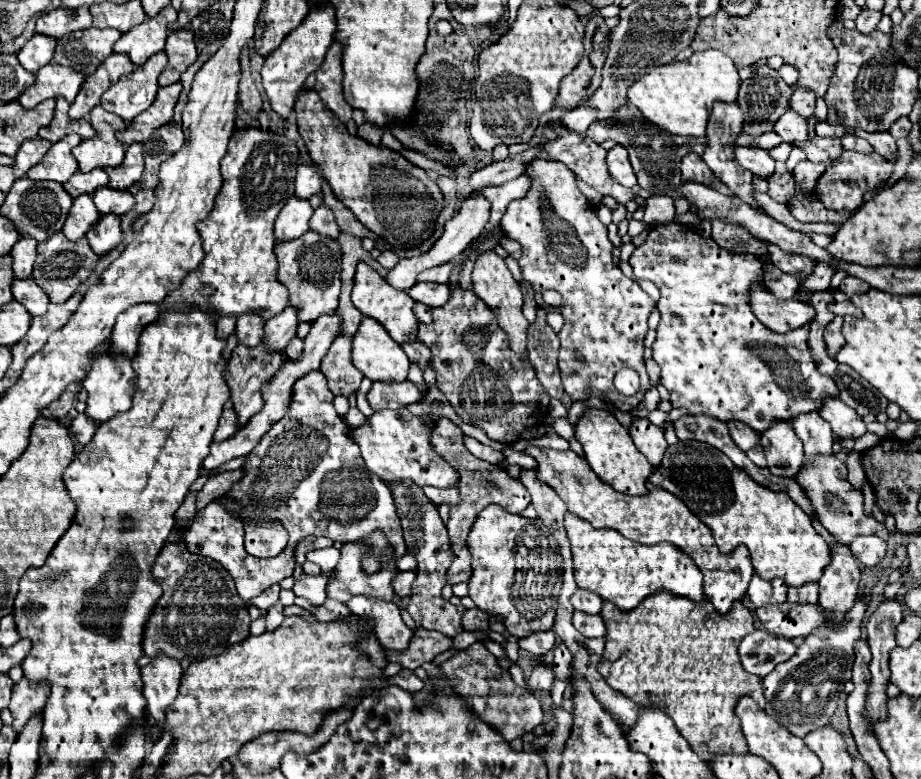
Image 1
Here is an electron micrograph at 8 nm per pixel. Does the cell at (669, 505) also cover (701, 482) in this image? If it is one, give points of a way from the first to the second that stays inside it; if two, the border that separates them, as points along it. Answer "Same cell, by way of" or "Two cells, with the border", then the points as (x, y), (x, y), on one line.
Two cells, with the border (649, 483), (663, 488), (665, 491), (671, 492), (674, 496), (680, 498), (710, 528), (715, 540)

